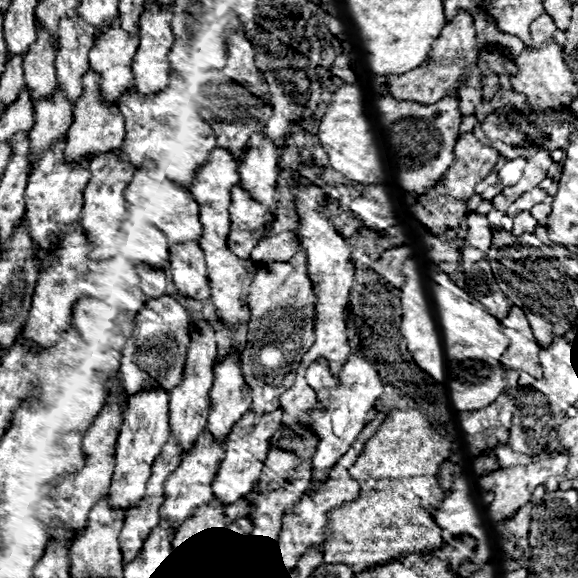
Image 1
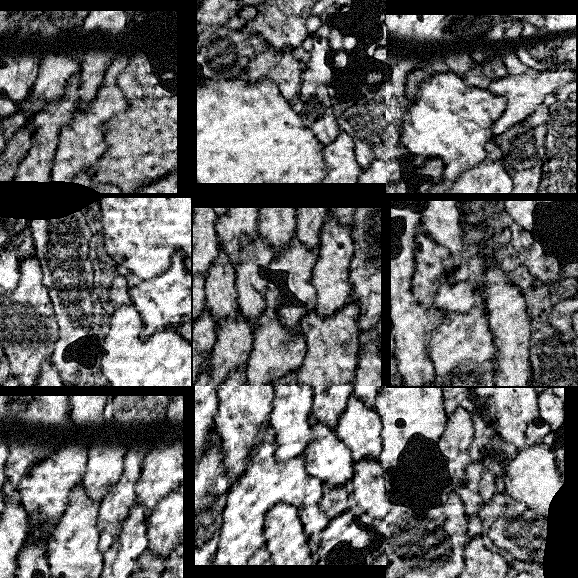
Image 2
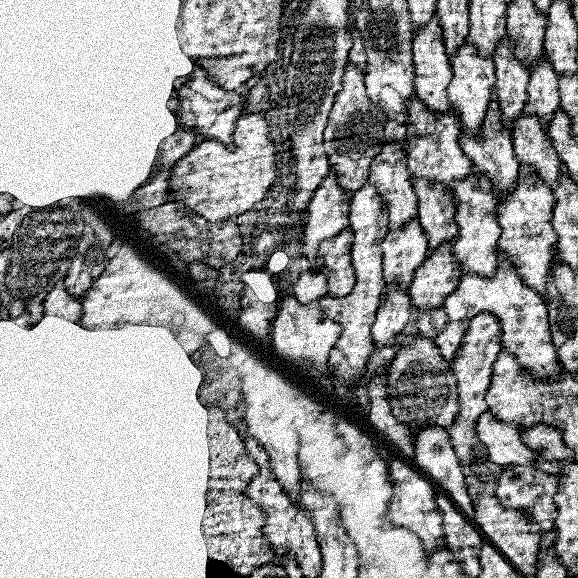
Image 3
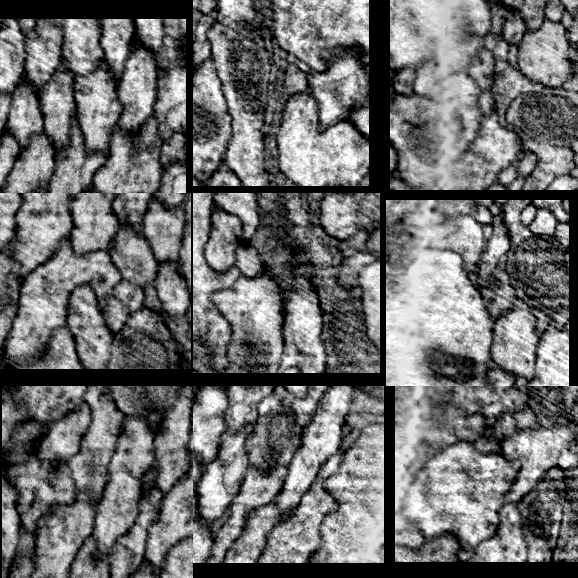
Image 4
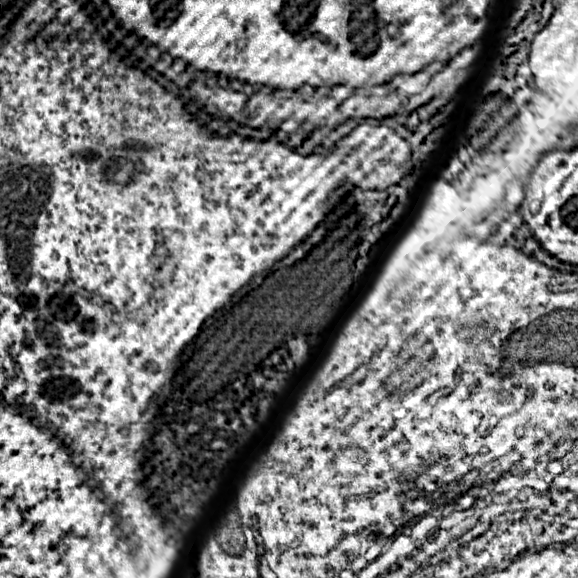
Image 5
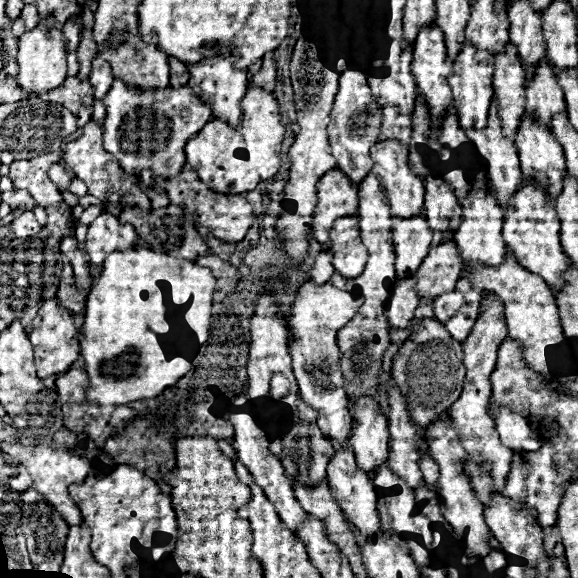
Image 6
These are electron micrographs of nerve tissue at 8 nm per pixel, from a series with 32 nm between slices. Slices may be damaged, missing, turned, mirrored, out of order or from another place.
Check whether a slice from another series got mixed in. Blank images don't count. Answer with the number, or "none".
5

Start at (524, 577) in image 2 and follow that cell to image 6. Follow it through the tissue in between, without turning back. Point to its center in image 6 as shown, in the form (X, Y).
(57, 174)

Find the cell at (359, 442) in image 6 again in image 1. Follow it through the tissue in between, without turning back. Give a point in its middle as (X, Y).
(230, 398)

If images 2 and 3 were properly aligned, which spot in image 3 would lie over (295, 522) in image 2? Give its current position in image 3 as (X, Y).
(469, 333)

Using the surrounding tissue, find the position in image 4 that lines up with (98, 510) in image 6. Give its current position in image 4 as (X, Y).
(489, 485)

